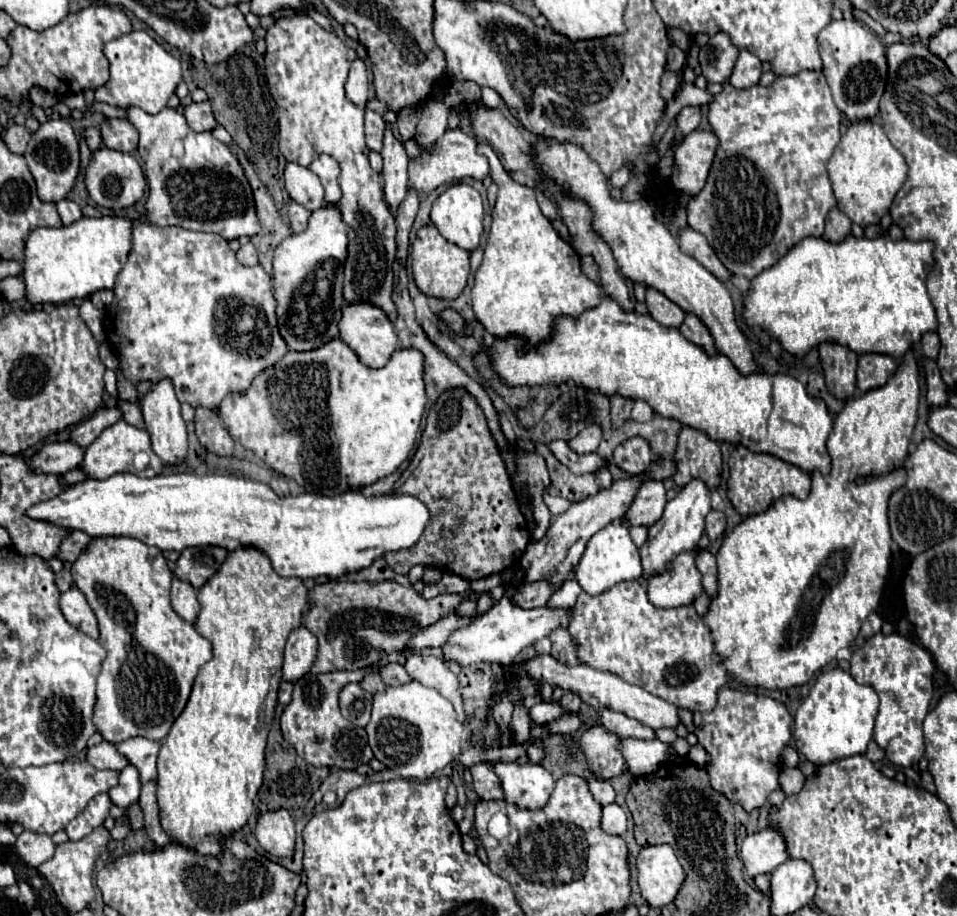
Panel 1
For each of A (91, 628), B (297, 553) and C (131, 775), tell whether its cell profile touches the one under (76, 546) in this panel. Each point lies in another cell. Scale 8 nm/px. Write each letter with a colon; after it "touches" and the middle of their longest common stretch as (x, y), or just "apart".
A: apart
B: touches (82, 532)
C: apart

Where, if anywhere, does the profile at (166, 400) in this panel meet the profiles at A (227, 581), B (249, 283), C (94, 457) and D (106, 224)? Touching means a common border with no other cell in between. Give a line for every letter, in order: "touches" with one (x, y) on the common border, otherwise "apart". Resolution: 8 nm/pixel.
A: apart
B: touches (172, 384)
C: touches (152, 447)
D: apart

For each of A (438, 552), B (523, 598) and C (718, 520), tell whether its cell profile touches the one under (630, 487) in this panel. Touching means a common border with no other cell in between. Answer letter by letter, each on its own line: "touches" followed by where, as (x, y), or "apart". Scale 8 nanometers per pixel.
A: touches (524, 551)
B: touches (546, 581)
C: apart

